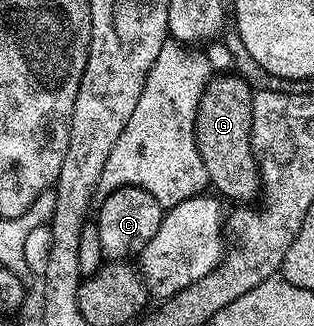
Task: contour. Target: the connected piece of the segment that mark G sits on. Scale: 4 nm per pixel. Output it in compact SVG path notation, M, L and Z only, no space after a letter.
M217 74L205 85L197 107L195 135L199 158L203 158L203 166L207 166L210 185L217 187L216 191L226 201L250 201L247 199L256 197L261 187L261 175L257 173L257 160L251 146L253 94L254 90L238 74Z

